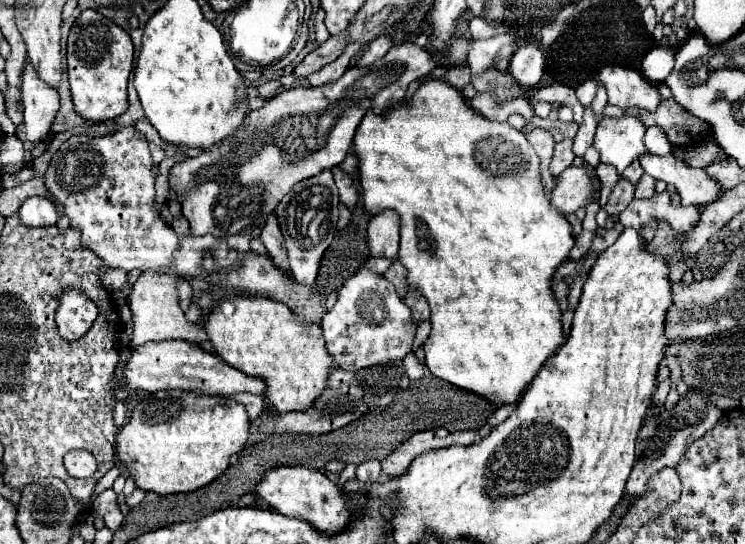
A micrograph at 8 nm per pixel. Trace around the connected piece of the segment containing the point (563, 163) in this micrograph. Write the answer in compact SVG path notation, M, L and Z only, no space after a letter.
M565 139L561 143L555 145L555 151L553 151L553 159L551 159L551 173L557 177L561 175L575 159L573 155L573 139Z

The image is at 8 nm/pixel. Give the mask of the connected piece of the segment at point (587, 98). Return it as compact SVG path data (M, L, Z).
M589 79L589 81L585 81L577 87L577 99L581 101L583 107L591 105L591 101L595 97L595 91L597 91L597 81L595 79Z

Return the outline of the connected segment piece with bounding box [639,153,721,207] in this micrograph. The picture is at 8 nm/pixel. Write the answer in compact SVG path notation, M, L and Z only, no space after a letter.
M645 153L639 157L641 167L647 175L665 181L677 189L681 195L681 205L709 205L717 201L721 193L721 185L713 181L703 169L689 167L687 163L677 161L673 155L651 155Z

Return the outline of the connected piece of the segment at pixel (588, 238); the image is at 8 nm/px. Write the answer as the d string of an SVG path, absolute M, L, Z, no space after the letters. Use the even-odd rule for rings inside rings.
M581 231L577 237L575 237L575 247L571 249L571 259L579 259L589 247L591 247L591 241L593 241L593 237L595 237L595 233L593 231Z

